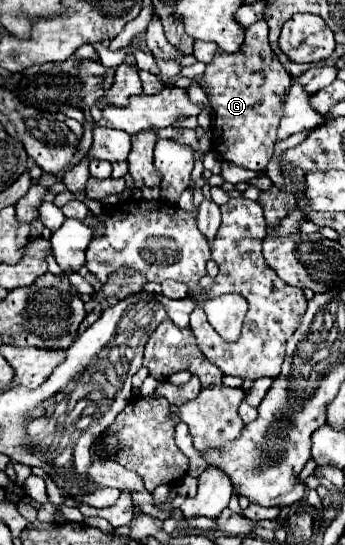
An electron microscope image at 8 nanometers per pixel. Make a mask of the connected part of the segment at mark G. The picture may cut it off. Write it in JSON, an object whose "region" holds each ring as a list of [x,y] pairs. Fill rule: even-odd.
{"region":[[[266,20],[254,22],[246,28],[246,40],[240,52],[228,54],[216,50],[212,62],[206,66],[204,82],[208,84],[208,102],[214,108],[212,148],[222,160],[242,168],[260,172],[272,158],[277,129],[283,116],[284,94],[293,83],[268,44]]]}

